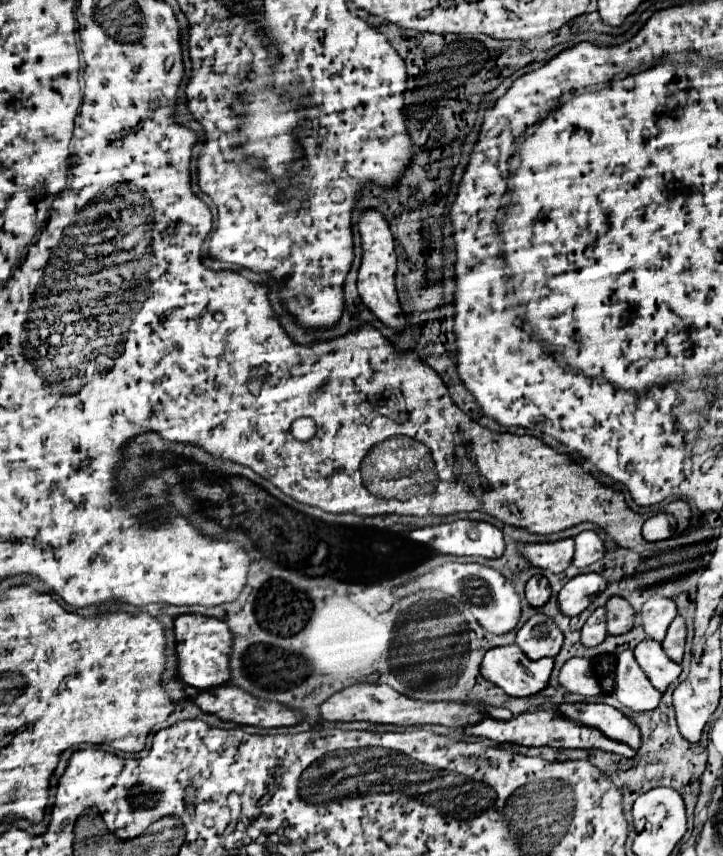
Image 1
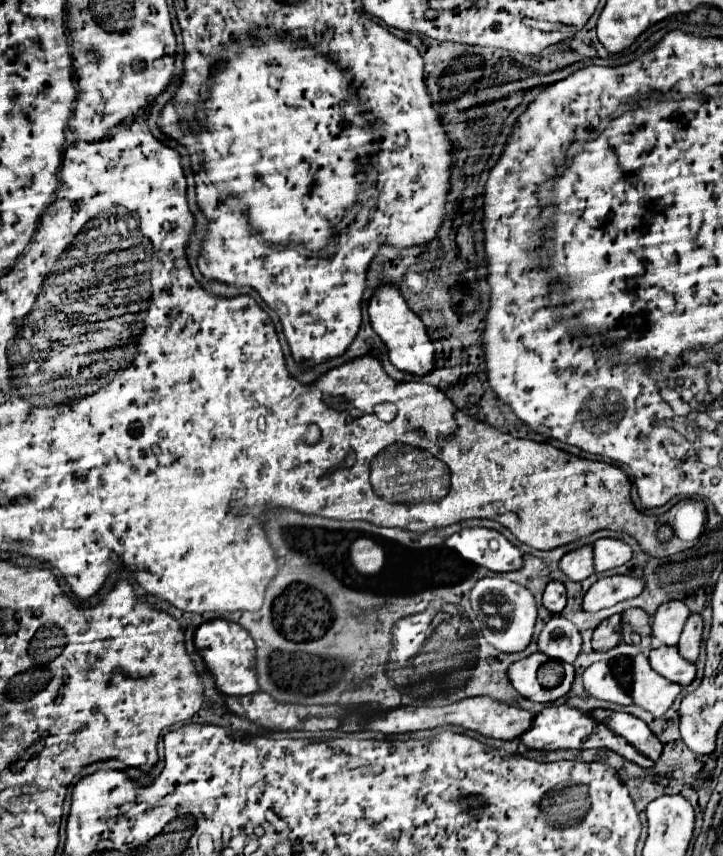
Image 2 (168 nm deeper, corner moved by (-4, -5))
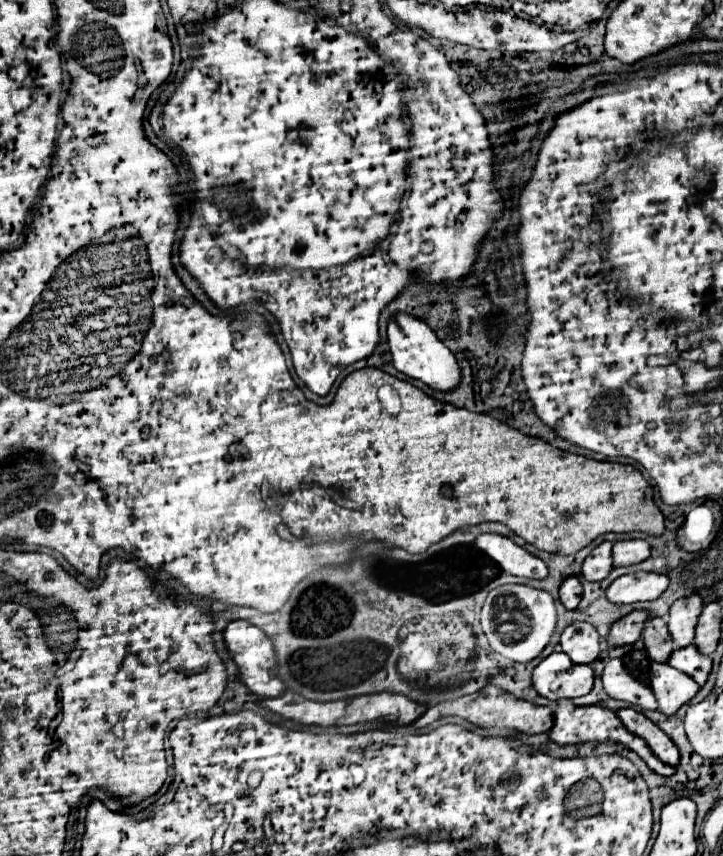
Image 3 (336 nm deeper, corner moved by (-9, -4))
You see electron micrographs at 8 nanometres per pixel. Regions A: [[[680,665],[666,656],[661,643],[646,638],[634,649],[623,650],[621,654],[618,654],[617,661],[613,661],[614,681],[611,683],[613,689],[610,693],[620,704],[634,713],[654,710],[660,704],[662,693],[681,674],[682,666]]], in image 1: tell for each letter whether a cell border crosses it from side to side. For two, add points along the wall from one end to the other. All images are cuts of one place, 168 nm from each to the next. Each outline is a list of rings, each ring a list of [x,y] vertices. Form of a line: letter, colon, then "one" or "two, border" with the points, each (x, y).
A: two, border (633, 649), (635, 661), (647, 679), (661, 693)

